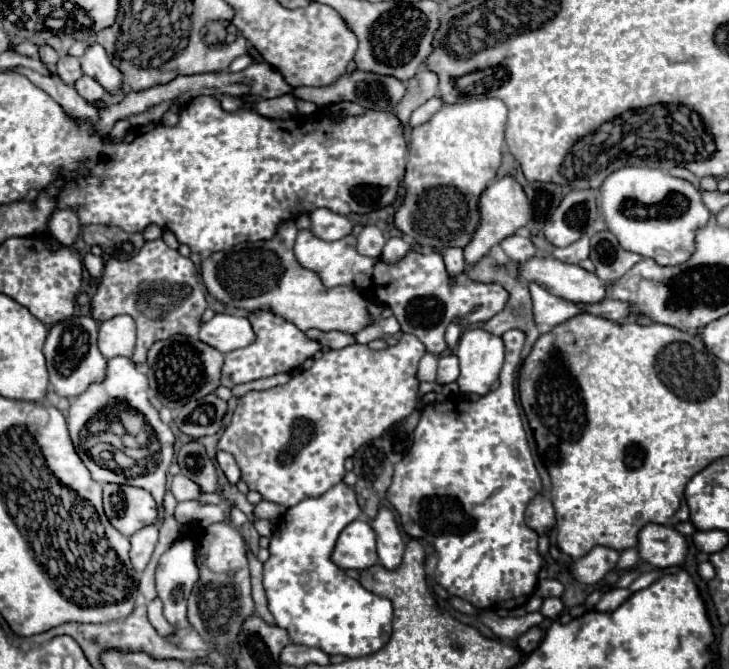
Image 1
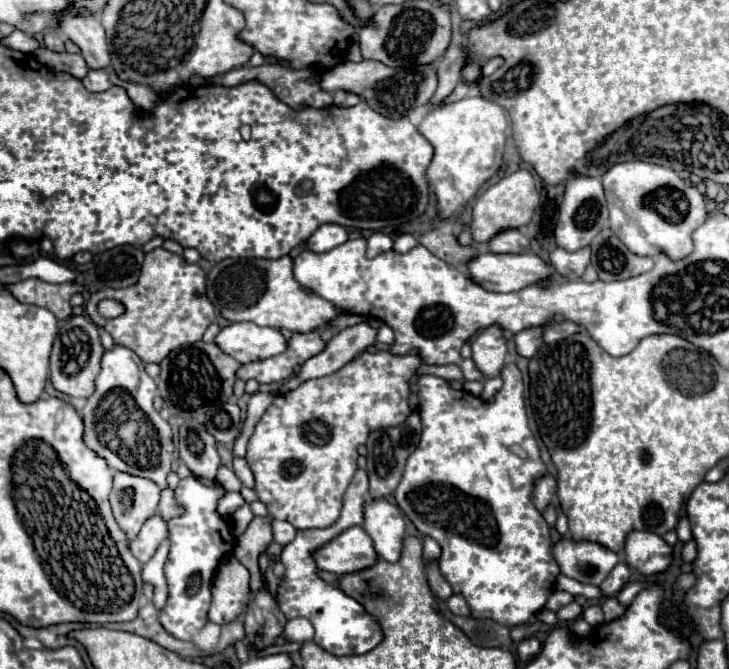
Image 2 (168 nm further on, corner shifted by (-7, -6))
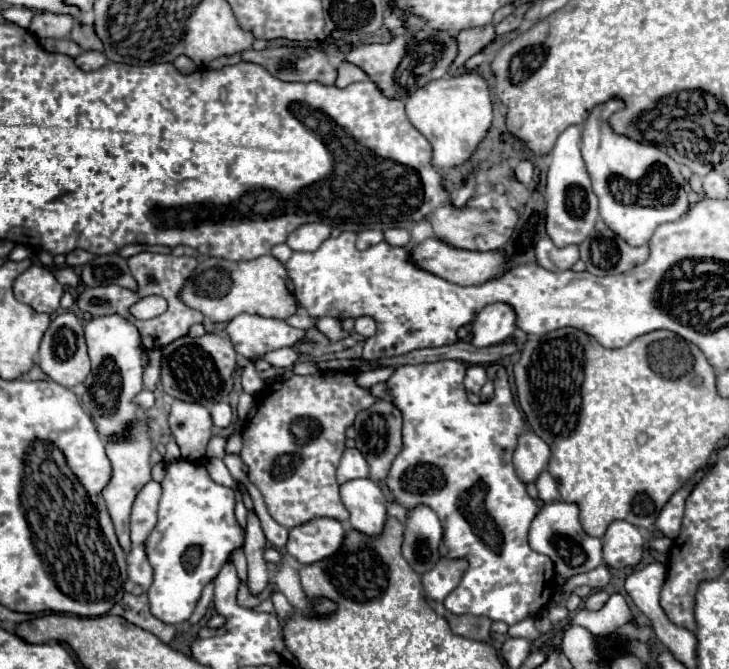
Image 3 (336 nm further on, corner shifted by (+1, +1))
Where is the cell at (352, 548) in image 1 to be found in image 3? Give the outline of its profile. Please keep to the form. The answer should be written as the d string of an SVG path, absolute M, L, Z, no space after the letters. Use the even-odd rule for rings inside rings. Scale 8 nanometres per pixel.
M312 519L290 531L286 551L302 565L310 565L336 553L340 541L344 541L344 525L340 521Z

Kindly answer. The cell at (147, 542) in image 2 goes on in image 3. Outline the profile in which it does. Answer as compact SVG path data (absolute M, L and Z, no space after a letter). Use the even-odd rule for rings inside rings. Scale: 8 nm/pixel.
M150 481L136 497L132 507L132 519L130 519L130 539L132 545L142 545L148 539L148 533L156 527L156 509L160 499L160 485L156 481Z

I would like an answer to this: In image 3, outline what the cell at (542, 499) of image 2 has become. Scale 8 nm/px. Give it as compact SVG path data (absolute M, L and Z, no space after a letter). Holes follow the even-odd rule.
M526 431L518 439L518 447L514 451L514 467L516 475L524 483L534 483L542 471L546 471L550 459L548 445L532 431Z

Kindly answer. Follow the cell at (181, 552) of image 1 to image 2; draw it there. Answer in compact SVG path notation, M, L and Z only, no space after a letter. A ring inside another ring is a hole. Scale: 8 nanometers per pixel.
M196 476L182 478L174 490L174 500L182 508L180 516L168 520L170 530L170 552L164 566L168 580L168 600L160 610L160 624L166 632L180 640L192 640L208 622L210 610L210 588L220 562L234 550L232 526L216 510L218 500L226 494L222 488L206 486Z

